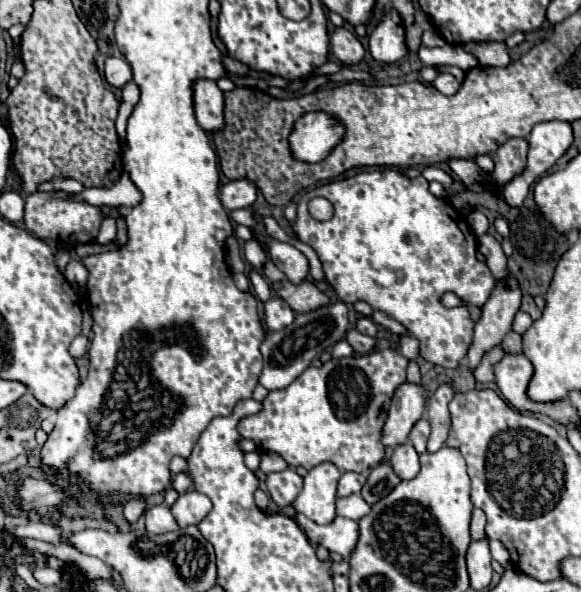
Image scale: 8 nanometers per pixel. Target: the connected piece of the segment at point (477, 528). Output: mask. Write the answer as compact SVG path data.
M474 509L472 513L472 523L470 523L470 533L472 533L472 539L474 541L480 541L486 537L484 533L484 525L486 525L486 515L482 509Z

